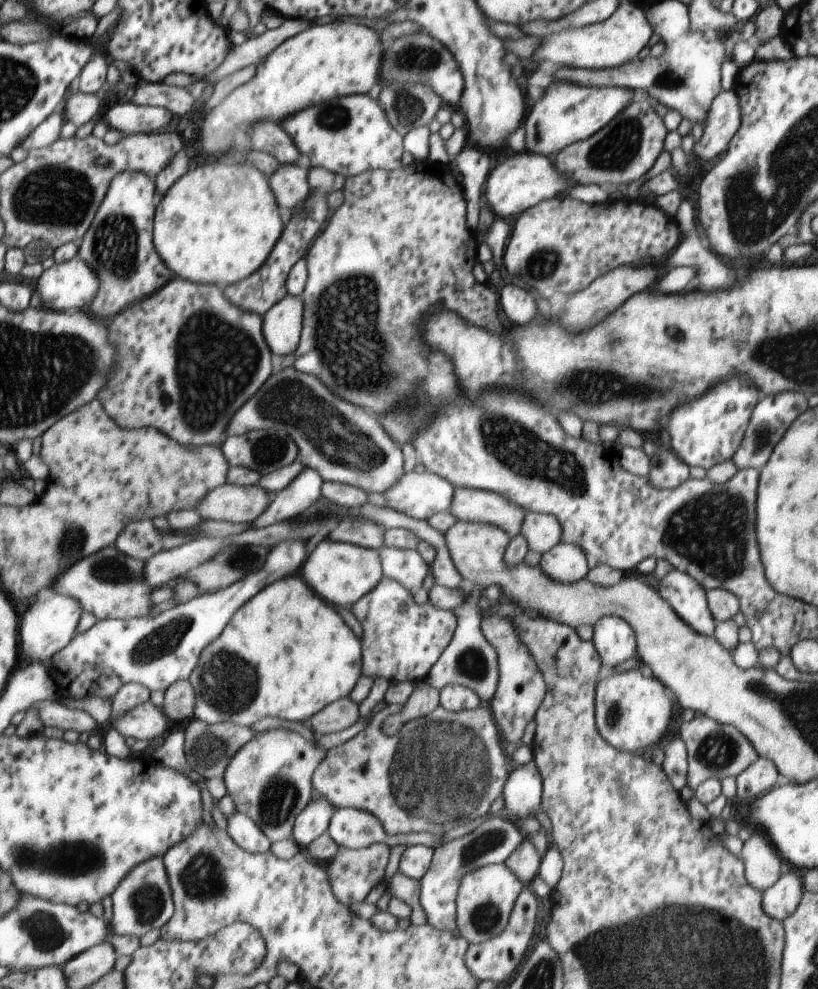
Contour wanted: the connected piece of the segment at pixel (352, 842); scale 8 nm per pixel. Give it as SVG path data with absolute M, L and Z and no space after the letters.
M353 808L338 809L331 819L328 833L340 847L355 850L375 843L385 844L389 840L389 835L375 816Z

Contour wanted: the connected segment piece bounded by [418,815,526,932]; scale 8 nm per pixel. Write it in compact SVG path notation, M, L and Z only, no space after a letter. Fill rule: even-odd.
M491 816L460 838L445 842L434 848L434 860L425 876L421 877L419 906L425 914L425 924L435 927L439 932L453 932L455 926L455 897L459 890L459 880L465 872L489 866L489 864L503 863L505 858L525 838L508 820L499 816Z

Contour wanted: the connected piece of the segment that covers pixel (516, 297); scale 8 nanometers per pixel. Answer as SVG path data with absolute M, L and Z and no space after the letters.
M500 284L499 306L502 306L503 314L508 318L510 324L529 324L538 314L535 306L535 295L526 287L520 288L514 284Z

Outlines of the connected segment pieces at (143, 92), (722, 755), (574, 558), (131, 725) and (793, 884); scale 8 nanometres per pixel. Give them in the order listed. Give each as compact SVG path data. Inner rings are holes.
M139 79L132 101L138 105L167 108L176 119L191 112L196 98L187 87L178 87L164 83L153 83Z
M693 717L691 720L682 721L677 728L679 738L685 746L687 755L687 787L692 790L698 788L708 778L723 780L735 778L749 765L758 760L757 751L749 740L734 726L723 725L715 719L706 717Z
M557 543L544 552L538 565L543 574L561 584L579 582L590 569L586 554L583 554L579 546L563 543Z
M146 702L137 706L125 716L121 716L112 725L121 734L132 736L137 740L150 740L153 743L161 741L169 730L169 717L162 708L157 708L153 702Z
M790 873L783 874L771 888L762 892L762 909L772 919L783 922L795 912L801 897L799 878Z

